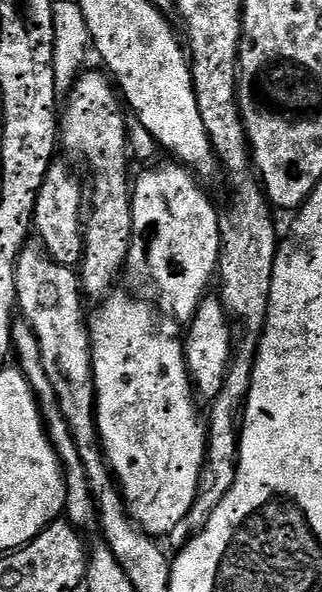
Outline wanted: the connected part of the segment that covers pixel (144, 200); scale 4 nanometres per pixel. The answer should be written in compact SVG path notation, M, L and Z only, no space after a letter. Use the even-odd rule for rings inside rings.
M179 163L147 167L139 178L134 178L131 194L131 251L130 264L140 265L151 276L159 301L179 323L190 323L199 310L219 267L219 223L221 213L215 210L211 197L202 189L200 178L190 168Z

